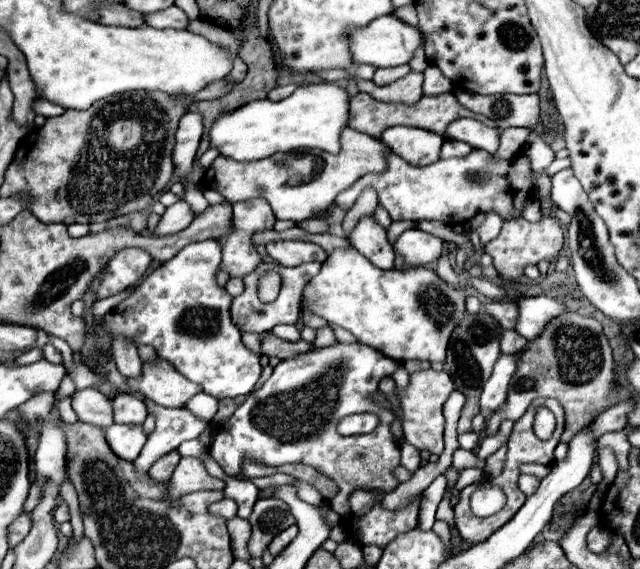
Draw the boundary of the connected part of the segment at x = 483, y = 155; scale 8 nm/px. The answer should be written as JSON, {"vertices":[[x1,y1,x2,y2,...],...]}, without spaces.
{"vertices":[[472,150,466,158,438,160,428,166,412,166,396,154,388,154,388,172,364,176,352,188,336,196,340,208,352,208,364,188,374,188,378,204,390,214,392,220,440,220,444,224,464,224,478,212,496,212,502,220,520,218,530,198,532,184,530,158,524,152,514,154,510,160,496,160,490,152]]}

